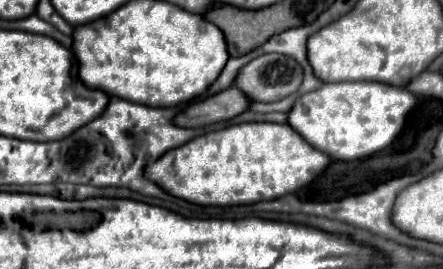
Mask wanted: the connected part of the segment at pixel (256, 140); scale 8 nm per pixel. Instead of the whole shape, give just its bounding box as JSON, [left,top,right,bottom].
[148,123,332,205]

